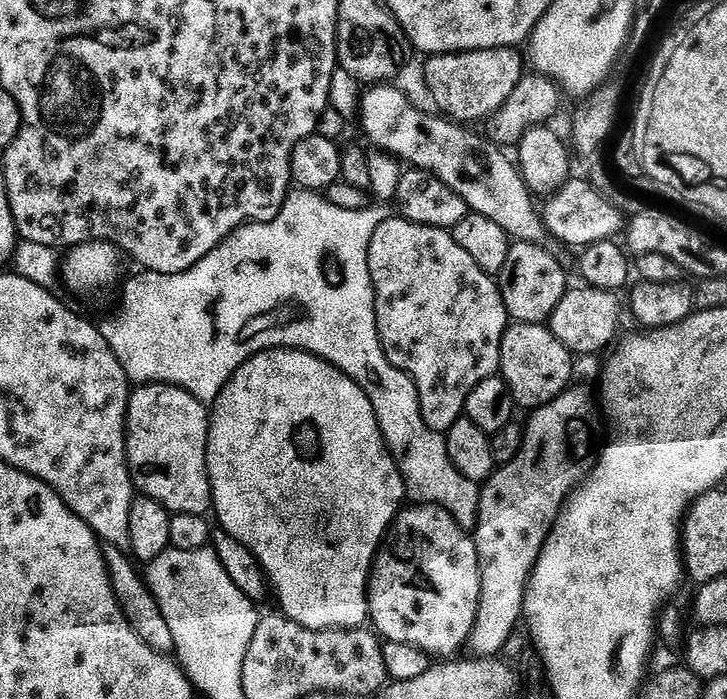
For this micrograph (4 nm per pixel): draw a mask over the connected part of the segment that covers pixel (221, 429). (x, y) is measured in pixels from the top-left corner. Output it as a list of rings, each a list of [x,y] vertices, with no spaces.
[[[270,348],[262,352],[257,352],[245,362],[241,368],[237,369],[235,374],[228,379],[224,389],[221,390],[220,396],[215,404],[210,408],[210,419],[208,422],[208,481],[212,487],[212,506],[211,511],[216,512],[216,516],[220,519],[219,527],[229,535],[233,536],[246,551],[252,552],[253,559],[256,560],[266,577],[267,583],[270,585],[271,591],[276,591],[276,600],[280,603],[279,611],[287,616],[289,620],[298,622],[307,628],[313,628],[321,632],[327,628],[362,628],[369,623],[368,618],[368,577],[372,570],[372,561],[376,559],[378,549],[381,547],[382,541],[387,537],[392,521],[396,519],[396,513],[401,511],[402,505],[405,503],[406,489],[404,486],[404,477],[400,475],[400,469],[396,467],[395,460],[392,459],[392,453],[388,451],[388,447],[384,445],[384,439],[380,433],[380,427],[376,421],[374,410],[370,406],[370,398],[366,398],[366,394],[357,384],[350,379],[345,372],[339,372],[330,362],[326,362],[322,358],[318,358],[313,352],[302,352],[298,348]]]

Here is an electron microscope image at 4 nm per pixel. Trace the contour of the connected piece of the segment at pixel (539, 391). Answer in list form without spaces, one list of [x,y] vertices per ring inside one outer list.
[[[541,324],[509,325],[500,342],[500,376],[509,399],[515,404],[535,410],[567,391],[572,374],[571,351],[553,337],[549,327]]]

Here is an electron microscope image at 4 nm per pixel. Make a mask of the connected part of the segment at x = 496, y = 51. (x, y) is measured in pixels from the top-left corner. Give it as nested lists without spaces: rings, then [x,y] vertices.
[[[487,48],[477,52],[446,52],[443,56],[428,56],[422,67],[425,74],[426,86],[429,88],[429,98],[437,113],[443,114],[453,122],[464,120],[487,121],[502,107],[522,79],[520,60],[517,53],[510,48]]]

